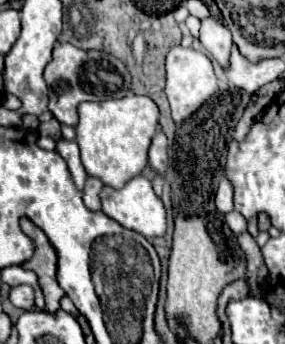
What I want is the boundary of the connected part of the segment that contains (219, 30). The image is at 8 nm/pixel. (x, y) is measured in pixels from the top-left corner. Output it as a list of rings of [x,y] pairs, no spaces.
[[[212,17],[202,19],[200,43],[218,61],[218,65],[222,69],[228,69],[228,59],[230,59],[230,49],[232,49],[232,33],[228,31],[226,25],[222,25],[220,21],[216,21]]]

